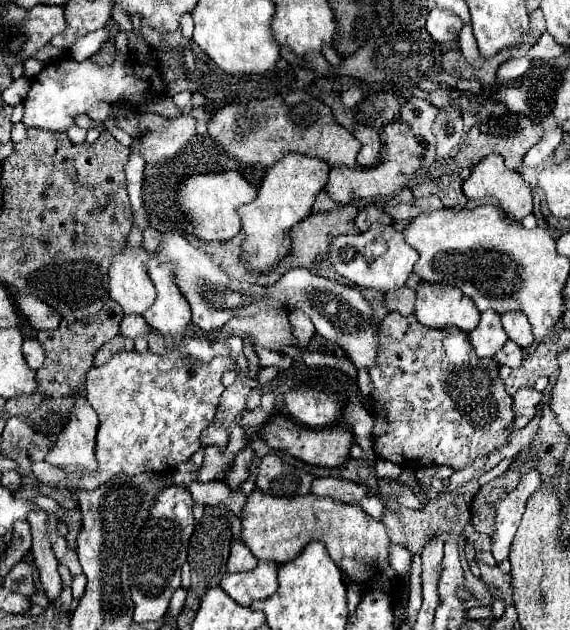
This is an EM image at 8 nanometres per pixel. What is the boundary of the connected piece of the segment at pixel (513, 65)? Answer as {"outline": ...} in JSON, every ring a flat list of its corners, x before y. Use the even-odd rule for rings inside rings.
{"outline":[[528,57,508,59,508,61,502,63,500,69,498,69,498,81,500,81,500,83,514,81,514,79,518,79,520,75,524,75,528,67,530,67,530,59,528,59]]}

